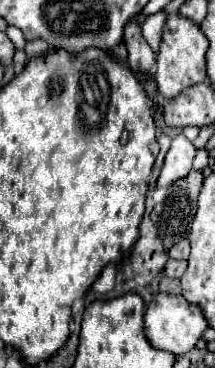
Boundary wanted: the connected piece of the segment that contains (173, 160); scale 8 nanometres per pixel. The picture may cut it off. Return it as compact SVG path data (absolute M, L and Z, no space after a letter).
M177 134L171 142L171 148L165 156L165 162L163 162L163 170L159 174L159 180L157 180L157 186L169 186L173 184L175 180L183 178L189 174L191 170L191 164L193 164L193 158L195 158L195 146L191 140L187 140L181 134Z

